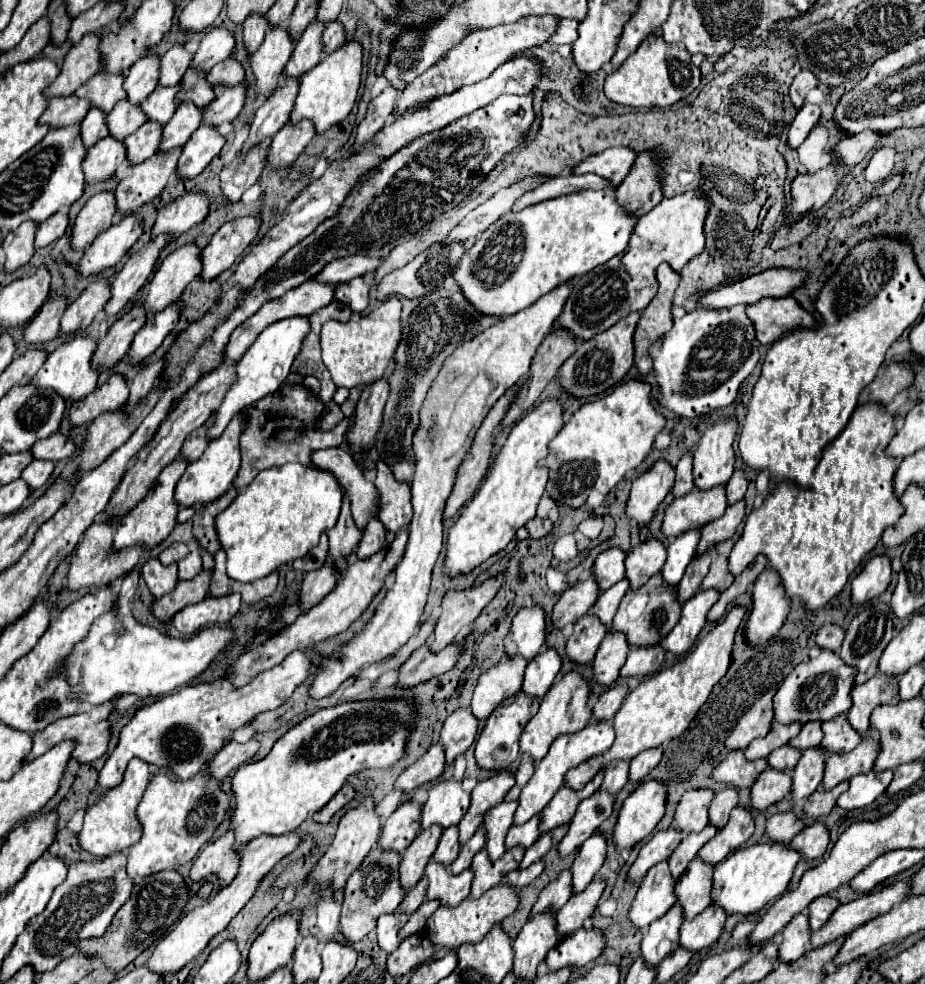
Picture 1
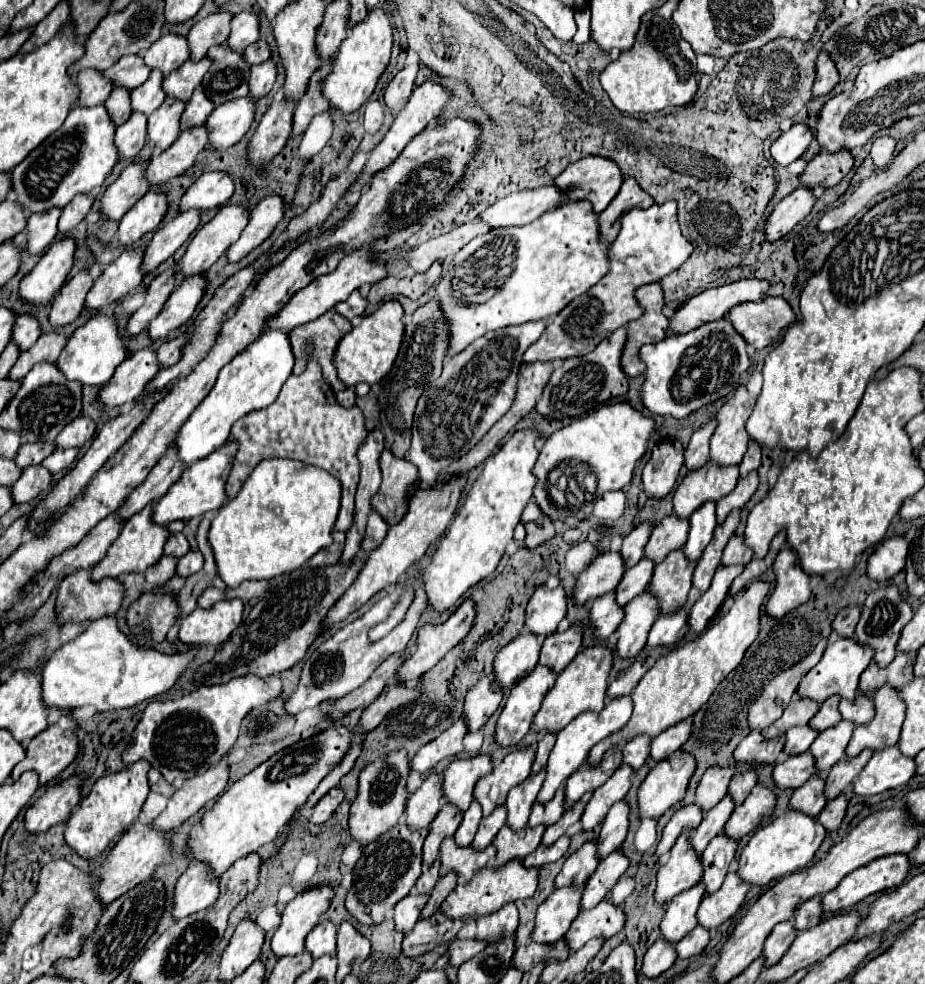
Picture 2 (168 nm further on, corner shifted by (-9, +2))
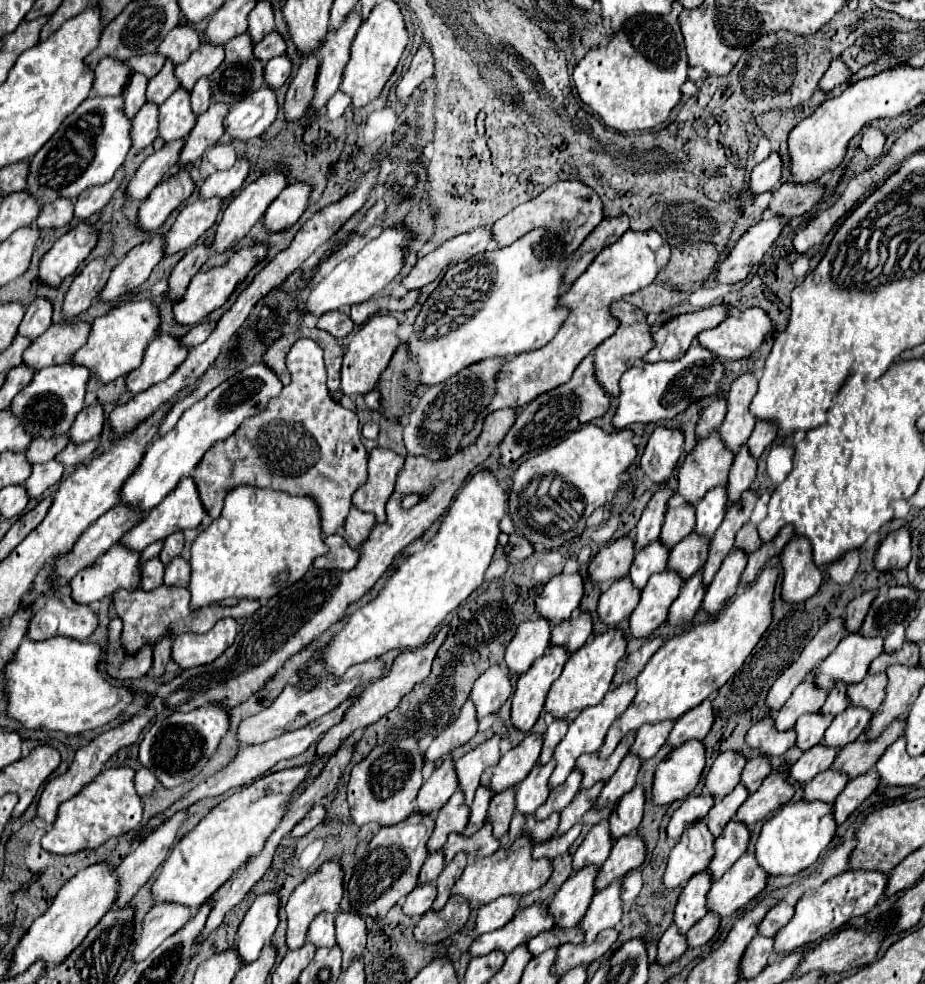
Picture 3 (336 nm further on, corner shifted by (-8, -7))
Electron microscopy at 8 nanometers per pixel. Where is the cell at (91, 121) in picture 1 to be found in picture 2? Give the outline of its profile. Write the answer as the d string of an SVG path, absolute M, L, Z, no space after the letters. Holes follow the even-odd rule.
M115 87L109 95L109 99L105 101L105 107L113 119L115 125L123 125L129 115L133 113L131 111L131 91L127 87Z

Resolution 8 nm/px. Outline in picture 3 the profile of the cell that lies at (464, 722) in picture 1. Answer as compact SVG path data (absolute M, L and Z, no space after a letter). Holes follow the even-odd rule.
M492 666L488 668L476 682L470 692L470 700L476 706L478 720L494 714L510 696L510 674L506 666Z

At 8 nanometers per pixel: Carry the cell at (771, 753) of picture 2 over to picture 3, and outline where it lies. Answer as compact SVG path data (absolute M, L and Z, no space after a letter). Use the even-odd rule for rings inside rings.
M762 718L758 724L754 724L748 730L746 744L748 748L754 748L756 752L764 756L782 756L788 748L792 748L796 742L796 732L778 732L772 724L772 720Z

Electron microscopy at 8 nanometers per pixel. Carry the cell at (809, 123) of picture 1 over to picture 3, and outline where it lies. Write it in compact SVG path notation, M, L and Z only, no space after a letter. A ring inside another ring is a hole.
M772 152L766 160L754 166L752 170L752 192L762 194L774 188L782 178L782 158L778 152Z

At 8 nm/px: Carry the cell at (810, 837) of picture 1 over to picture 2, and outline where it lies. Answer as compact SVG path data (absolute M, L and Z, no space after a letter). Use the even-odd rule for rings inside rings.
M841 793L841 795L837 795L835 799L827 801L827 805L825 805L823 811L819 813L817 821L819 821L827 831L839 829L843 817L845 817L845 811L847 811L847 803L849 803L849 795L847 795L847 793Z

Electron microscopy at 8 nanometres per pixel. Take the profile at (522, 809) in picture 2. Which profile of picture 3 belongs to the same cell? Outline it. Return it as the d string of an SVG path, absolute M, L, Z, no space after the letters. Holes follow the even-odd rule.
M554 762L540 766L536 764L532 772L516 788L516 810L522 814L532 814L548 798L548 778L554 770Z

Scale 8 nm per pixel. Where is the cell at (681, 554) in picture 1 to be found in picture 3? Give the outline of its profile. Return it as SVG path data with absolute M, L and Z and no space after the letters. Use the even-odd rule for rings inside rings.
M714 488L696 504L696 534L712 538L726 514L726 488Z

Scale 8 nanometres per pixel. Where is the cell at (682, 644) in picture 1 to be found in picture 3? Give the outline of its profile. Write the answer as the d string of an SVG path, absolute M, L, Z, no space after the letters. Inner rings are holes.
M732 550L730 556L722 562L720 570L716 572L712 584L706 590L702 608L708 614L716 616L726 606L726 602L736 594L744 568L746 568L746 554L742 550Z

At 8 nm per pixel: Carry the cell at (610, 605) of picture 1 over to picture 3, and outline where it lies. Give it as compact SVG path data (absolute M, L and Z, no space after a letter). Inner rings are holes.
M660 540L650 544L648 548L640 550L634 556L634 562L632 562L632 568L630 568L630 580L632 580L634 588L642 590L652 574L664 572L666 560L668 560L668 548L664 548L660 544Z

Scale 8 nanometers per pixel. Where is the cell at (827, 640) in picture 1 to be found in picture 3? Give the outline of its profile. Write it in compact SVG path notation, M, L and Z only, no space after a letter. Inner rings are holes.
M876 590L866 592L866 594L854 598L854 600L848 604L846 616L844 616L844 628L846 628L848 632L858 632L858 630L860 630L860 624L864 622L864 616L866 616L866 612L868 612L868 608L870 608L870 604L872 604L872 600L874 600L876 594L878 594Z

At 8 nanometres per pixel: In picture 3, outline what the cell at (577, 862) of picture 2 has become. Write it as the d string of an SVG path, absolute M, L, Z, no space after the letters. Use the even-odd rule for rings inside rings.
M600 822L588 832L584 842L576 850L576 854L572 858L572 872L578 872L580 868L586 868L590 864L600 868L604 864L604 860L608 858L610 848L612 848L612 840L610 840L608 822Z

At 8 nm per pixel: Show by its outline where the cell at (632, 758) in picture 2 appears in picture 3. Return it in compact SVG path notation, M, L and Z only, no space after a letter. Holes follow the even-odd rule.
M662 722L662 724L646 724L642 726L638 732L636 732L636 740L630 748L630 754L636 754L640 760L648 760L652 758L660 748L662 744L666 742L670 730L672 730L674 722Z

